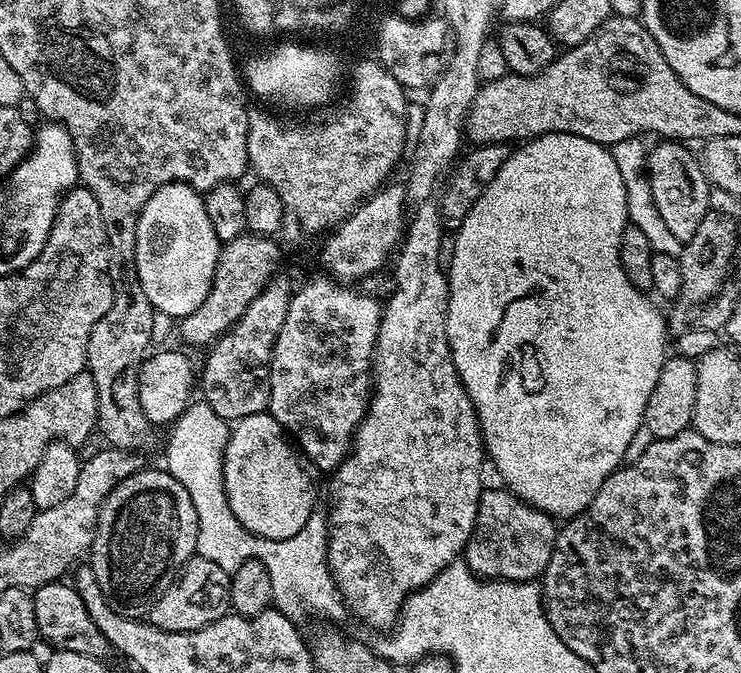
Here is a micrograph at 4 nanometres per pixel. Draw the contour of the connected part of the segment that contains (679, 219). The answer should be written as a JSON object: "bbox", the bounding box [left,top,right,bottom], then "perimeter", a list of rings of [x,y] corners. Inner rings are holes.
{"bbox":[647,139,714,242],"perimeter":[[[661,139],[660,144],[647,149],[647,173],[654,205],[671,233],[687,242],[694,234],[696,221],[706,218],[710,210],[708,199],[714,194],[701,161],[692,157],[691,147],[675,140]]]}

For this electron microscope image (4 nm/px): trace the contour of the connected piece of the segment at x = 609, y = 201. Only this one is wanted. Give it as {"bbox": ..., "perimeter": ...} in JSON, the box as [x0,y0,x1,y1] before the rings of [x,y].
{"bbox":[446,132,670,518],"perimeter":[[[561,132],[536,136],[533,140],[523,141],[517,148],[520,148],[517,152],[516,149],[509,151],[506,162],[502,162],[502,170],[494,174],[482,198],[474,202],[470,214],[466,214],[459,228],[455,229],[453,258],[446,268],[446,334],[454,366],[480,423],[487,459],[504,479],[501,480],[503,487],[518,499],[525,500],[531,508],[542,510],[550,517],[571,518],[590,506],[594,494],[602,490],[602,482],[606,482],[606,478],[610,478],[610,474],[625,463],[626,450],[644,423],[646,402],[650,402],[654,382],[658,382],[658,374],[662,374],[662,366],[669,355],[670,329],[665,313],[660,313],[648,301],[649,297],[637,290],[630,278],[626,278],[626,270],[622,270],[622,234],[629,225],[626,191],[609,149],[598,142],[590,142],[590,138]]]}

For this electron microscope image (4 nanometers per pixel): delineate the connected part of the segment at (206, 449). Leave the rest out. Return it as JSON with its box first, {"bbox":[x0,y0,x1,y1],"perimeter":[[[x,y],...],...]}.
{"bbox":[164,402,346,622],"perimeter":[[[203,402],[189,404],[184,415],[171,425],[168,445],[164,448],[166,471],[178,478],[194,502],[198,514],[197,553],[210,562],[218,562],[222,570],[234,573],[247,560],[260,560],[272,579],[272,603],[295,621],[306,612],[321,616],[324,622],[336,622],[346,616],[346,605],[336,589],[336,579],[328,569],[328,517],[317,510],[306,518],[306,526],[285,540],[267,540],[247,532],[234,518],[226,502],[224,489],[224,451],[230,431],[229,421],[218,418],[214,410]]]}

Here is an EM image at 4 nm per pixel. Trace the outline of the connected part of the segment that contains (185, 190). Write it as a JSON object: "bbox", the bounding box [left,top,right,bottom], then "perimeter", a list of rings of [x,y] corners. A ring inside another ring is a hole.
{"bbox":[136,184,221,317],"perimeter":[[[167,184],[154,190],[138,218],[136,273],[142,290],[146,290],[146,298],[150,298],[161,317],[194,314],[206,302],[221,247],[214,226],[210,226],[201,193],[188,184]]]}

